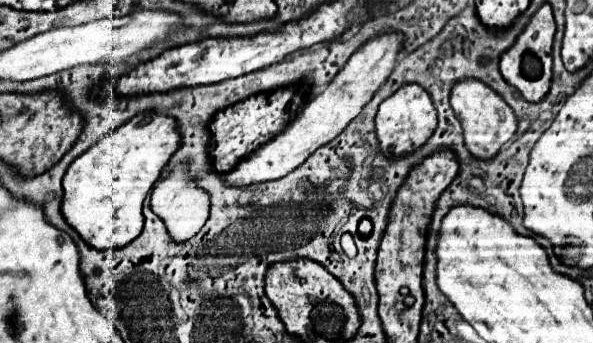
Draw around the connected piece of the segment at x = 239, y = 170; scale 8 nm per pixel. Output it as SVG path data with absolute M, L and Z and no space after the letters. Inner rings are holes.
M400 33L380 35L370 39L366 45L362 45L346 63L346 67L332 79L332 83L316 95L288 125L270 141L264 143L264 147L250 153L236 169L224 173L224 181L228 185L236 187L248 187L252 183L264 183L264 181L276 181L284 177L288 171L294 171L300 167L318 147L330 143L336 135L340 135L348 123L362 111L362 107L372 99L376 89L388 79L392 73L398 55L402 49L402 37Z

